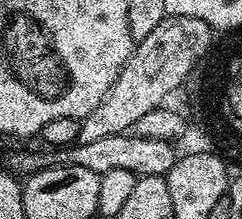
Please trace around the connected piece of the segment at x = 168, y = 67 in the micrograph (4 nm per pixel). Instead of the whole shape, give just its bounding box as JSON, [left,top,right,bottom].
[79,16,208,144]

